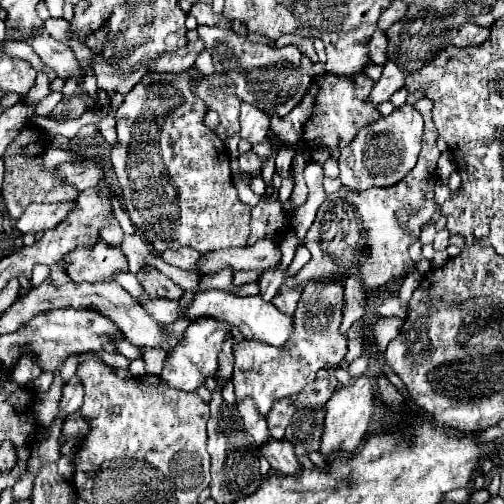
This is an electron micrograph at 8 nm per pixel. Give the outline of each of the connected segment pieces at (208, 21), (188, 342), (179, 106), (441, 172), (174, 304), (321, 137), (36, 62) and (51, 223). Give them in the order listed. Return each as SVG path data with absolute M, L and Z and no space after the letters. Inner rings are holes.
M204 3L194 5L194 7L190 9L190 15L196 17L198 25L222 27L222 29L224 29L224 27L230 29L230 25L232 25L232 19L228 19L228 17L224 17L224 15L216 15L216 13L212 11L212 7L210 7L210 5L204 5Z
M196 319L188 325L188 329L184 331L180 345L176 345L176 349L172 349L168 353L164 371L162 371L162 379L172 385L172 389L182 389L182 391L196 391L198 387L202 387L206 383L206 379L216 377L218 371L218 353L222 343L230 337L230 329L232 325L228 325L226 321L216 321L216 319Z
M196 67L182 73L148 73L126 95L124 103L116 111L118 137L110 149L110 161L122 187L122 197L132 223L158 255L166 249L178 247L192 247L200 253L244 247L250 233L250 207L240 201L238 191L232 185L228 149L212 129L204 127L208 107L192 93L192 83L200 79L202 73ZM150 167L160 169L162 177L150 179L144 175Z
M450 151L442 153L442 157L440 157L440 161L437 163L437 172L439 177L448 181L450 173L452 173L454 169L456 169L456 165L454 165L454 161L452 161L452 157L450 157Z
M144 293L142 297L136 299L144 311L154 317L158 323L168 325L180 319L180 303L178 301L170 301L170 299L162 299L162 297L152 297L148 293Z
M330 73L320 75L314 79L302 103L296 105L292 113L288 113L286 117L272 117L270 129L282 143L292 145L296 151L310 151L318 145L326 145L328 149L332 147L342 149L352 143L352 139L362 127L380 119L376 105L368 103L372 87L374 81L368 79L364 73L358 73L356 77L336 77Z
M4 41L4 53L10 57L16 57L27 60L36 71L42 71L48 75L48 81L54 81L56 75L52 73L52 69L48 69L48 65L44 65L33 48L24 41Z
M74 203L30 205L22 213L22 217L16 221L16 229L20 233L36 233L36 231L54 229L72 209L74 209Z

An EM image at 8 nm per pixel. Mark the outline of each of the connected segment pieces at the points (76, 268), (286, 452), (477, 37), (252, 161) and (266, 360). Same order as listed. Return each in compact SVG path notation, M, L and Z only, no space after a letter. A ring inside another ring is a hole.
M98 241L98 245L92 249L74 249L72 253L66 253L62 259L62 265L74 283L84 283L84 281L88 281L88 283L104 283L106 281L108 283L108 281L114 281L112 275L116 271L128 271L124 253L120 249L106 247L104 241Z
M268 437L268 441L264 441L264 445L260 445L260 453L272 465L272 469L276 473L294 475L298 469L302 469L296 459L294 445L288 443L286 439Z
M462 25L458 27L458 35L454 39L456 47L470 47L470 45L482 45L488 41L490 29L480 27L480 25Z
M248 151L248 153L242 153L242 155L238 157L238 165L240 165L240 169L248 171L250 175L260 175L264 161L262 161L256 153Z
M310 279L302 289L302 297L294 313L292 337L284 345L272 347L256 339L236 343L236 361L232 375L236 399L242 401L246 397L252 397L258 405L258 411L266 415L276 399L300 393L308 383L312 383L316 379L318 369L322 369L324 365L338 365L348 351L348 339L340 333L344 303L346 295L344 285L340 281Z

